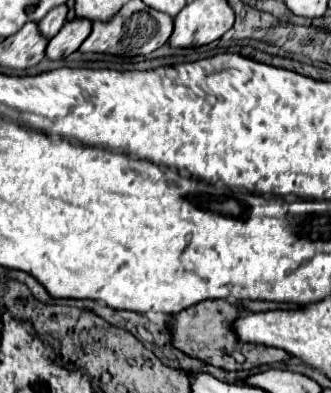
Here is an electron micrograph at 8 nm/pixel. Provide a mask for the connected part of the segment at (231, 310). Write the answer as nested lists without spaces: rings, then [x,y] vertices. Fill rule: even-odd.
[[[206,300],[192,308],[186,308],[180,312],[172,322],[172,334],[174,334],[174,346],[188,356],[200,358],[206,364],[214,364],[226,370],[250,370],[262,364],[274,364],[274,362],[288,362],[292,356],[278,348],[268,348],[262,344],[250,344],[240,342],[234,332],[234,320],[240,318],[242,304],[228,302],[228,300]]]

